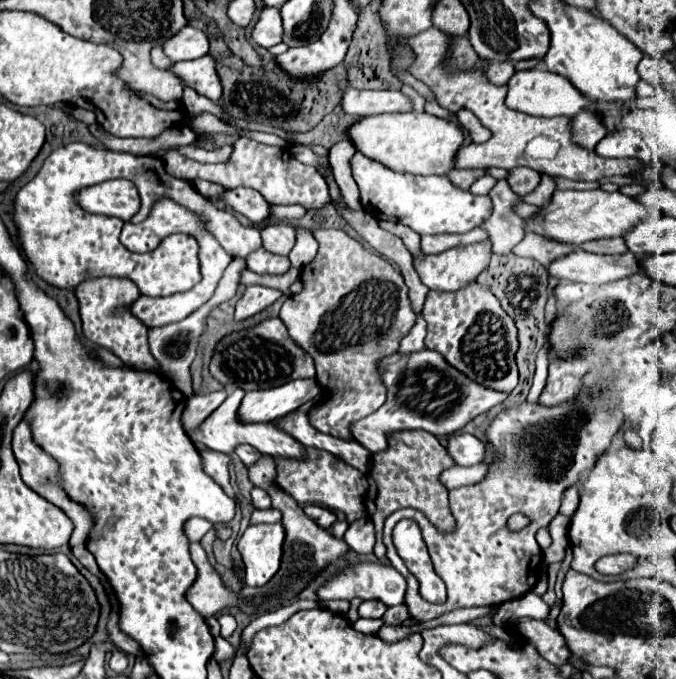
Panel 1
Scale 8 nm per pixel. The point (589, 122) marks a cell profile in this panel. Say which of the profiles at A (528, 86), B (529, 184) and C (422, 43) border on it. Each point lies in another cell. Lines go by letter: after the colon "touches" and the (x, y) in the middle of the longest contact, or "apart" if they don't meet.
A: touches (577, 113)
B: apart
C: touches (574, 141)

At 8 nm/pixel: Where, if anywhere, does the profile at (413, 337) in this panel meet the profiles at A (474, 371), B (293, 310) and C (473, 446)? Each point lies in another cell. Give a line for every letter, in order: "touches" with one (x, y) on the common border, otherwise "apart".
A: touches (426, 330)
B: touches (407, 333)
C: apart

